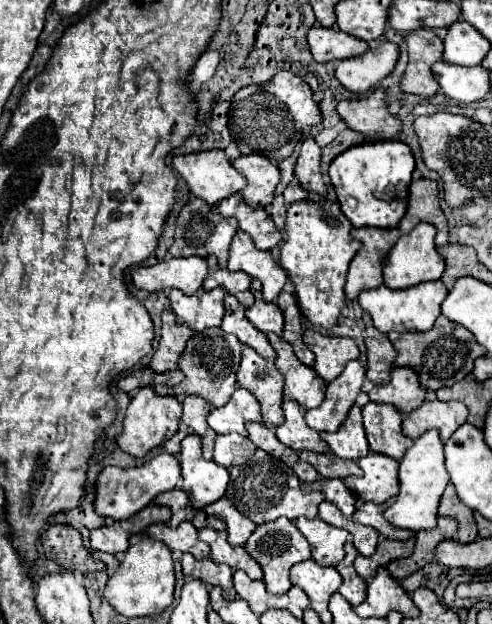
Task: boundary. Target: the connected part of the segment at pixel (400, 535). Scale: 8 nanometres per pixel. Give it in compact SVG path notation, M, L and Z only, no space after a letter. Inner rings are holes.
M360 503L356 513L352 515L352 521L360 523L360 525L370 525L374 527L380 535L384 535L386 539L396 539L396 541L408 541L414 531L410 529L400 529L400 527L394 527L390 525L386 519L384 519L384 511L390 507L390 503Z

